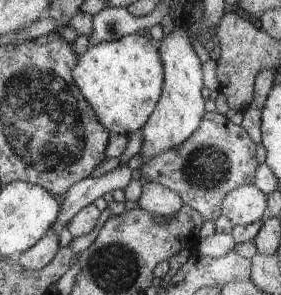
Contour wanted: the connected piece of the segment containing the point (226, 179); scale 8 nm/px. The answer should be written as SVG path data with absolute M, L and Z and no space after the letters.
M210 110L201 127L185 143L160 152L139 169L148 183L159 183L176 192L184 205L201 214L203 221L216 221L221 216L225 197L236 188L252 183L259 166L256 146L241 125L236 126L225 115Z

